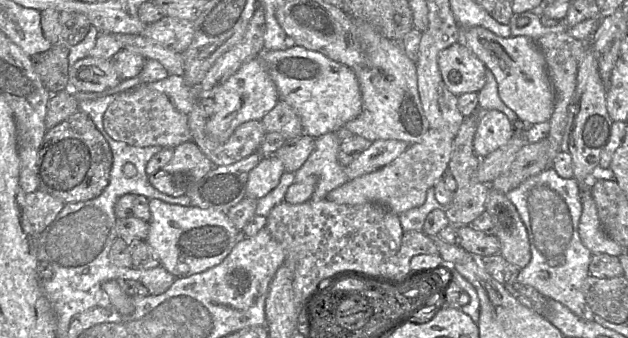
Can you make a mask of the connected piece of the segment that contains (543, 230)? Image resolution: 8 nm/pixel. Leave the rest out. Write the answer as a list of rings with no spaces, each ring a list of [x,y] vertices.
[[[548,167],[505,195],[516,207],[527,229],[531,251],[530,262],[520,269],[517,281],[560,302],[578,317],[594,320],[582,292],[583,283],[590,275],[588,269],[593,253],[583,245],[578,231],[582,214],[581,190],[574,177],[561,178],[552,167]]]

